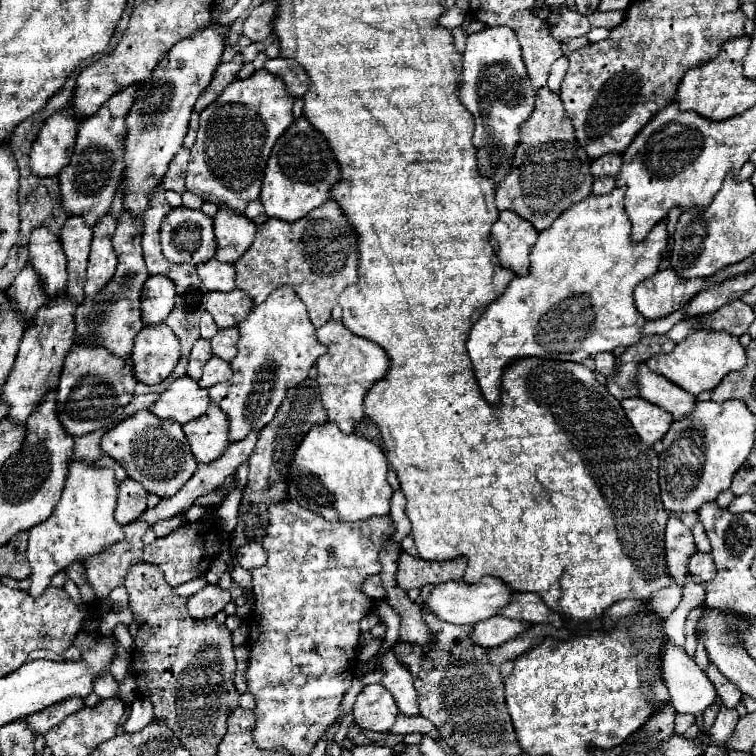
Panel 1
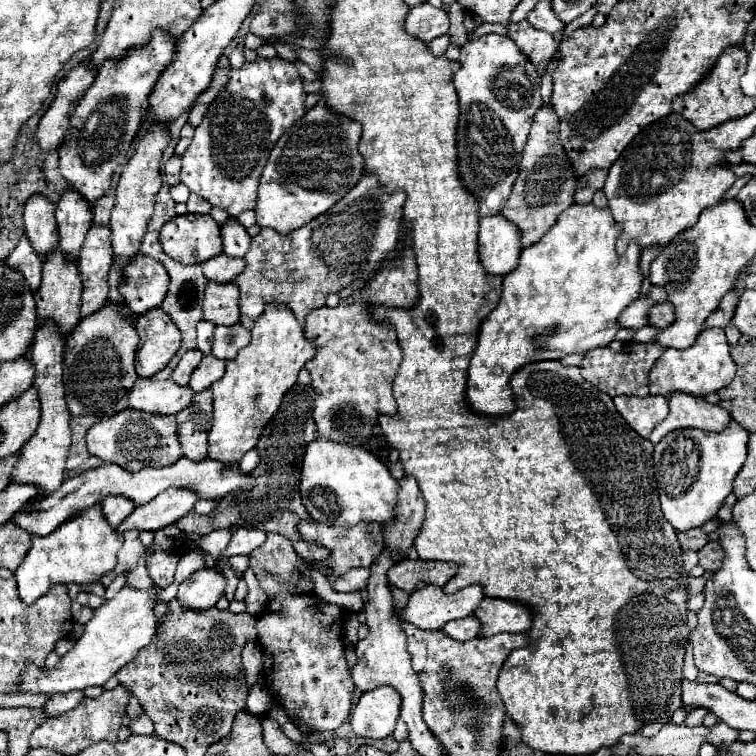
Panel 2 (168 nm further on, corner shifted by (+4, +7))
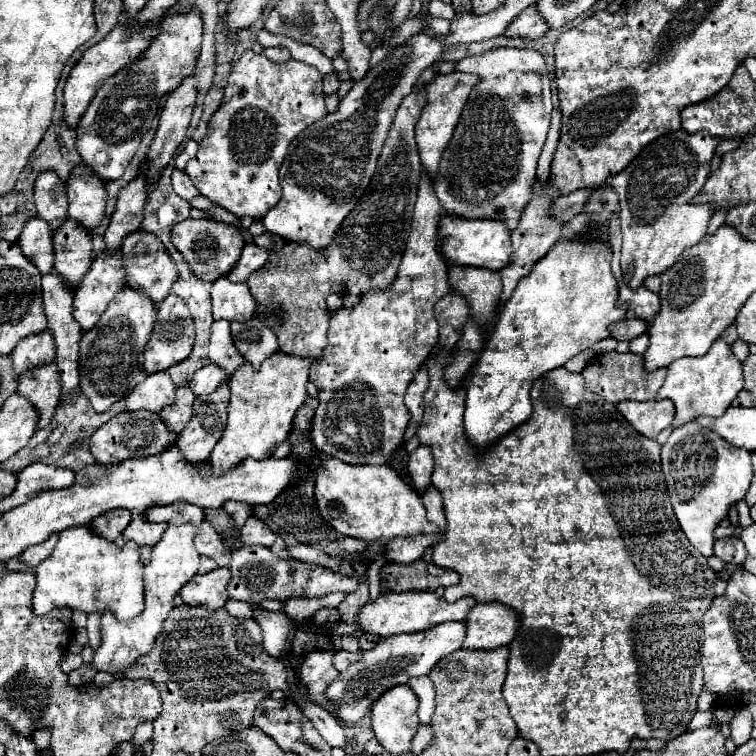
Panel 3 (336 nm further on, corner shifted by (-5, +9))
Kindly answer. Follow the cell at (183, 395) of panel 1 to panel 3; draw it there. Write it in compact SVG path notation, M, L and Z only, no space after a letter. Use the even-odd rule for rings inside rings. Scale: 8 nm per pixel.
M167 371L151 373L139 383L127 397L127 411L147 409L153 413L161 413L175 399L175 383L171 381Z

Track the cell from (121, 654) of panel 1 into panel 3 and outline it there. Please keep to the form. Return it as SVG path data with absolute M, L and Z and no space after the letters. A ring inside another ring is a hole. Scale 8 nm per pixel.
M141 721L137 725L137 731L133 735L133 743L135 743L135 749L141 747L145 741L151 739L151 733L153 733L153 721Z

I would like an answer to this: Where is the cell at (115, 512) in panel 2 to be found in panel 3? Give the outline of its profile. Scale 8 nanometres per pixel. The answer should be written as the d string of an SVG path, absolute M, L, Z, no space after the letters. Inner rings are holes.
M111 509L111 513L103 513L103 517L91 521L91 527L101 537L115 541L125 531L129 521L131 521L131 513L127 513L127 509Z

